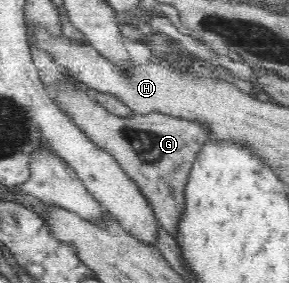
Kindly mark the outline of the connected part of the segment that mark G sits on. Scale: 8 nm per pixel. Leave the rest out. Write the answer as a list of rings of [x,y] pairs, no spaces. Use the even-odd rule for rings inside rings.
[[[34,47],[30,50],[38,75],[54,101],[96,146],[107,151],[122,166],[124,173],[152,206],[159,225],[175,238],[175,227],[183,214],[183,190],[186,189],[194,160],[207,142],[208,130],[191,121],[179,120],[160,112],[118,117],[104,109],[86,90],[67,83],[63,79],[66,72],[54,63],[50,55]]]

